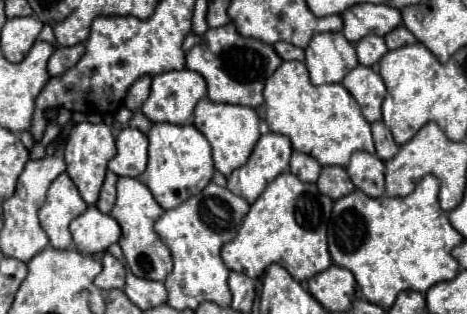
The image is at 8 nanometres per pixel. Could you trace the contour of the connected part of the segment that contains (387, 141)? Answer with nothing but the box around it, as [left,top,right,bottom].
[372,122,400,160]

